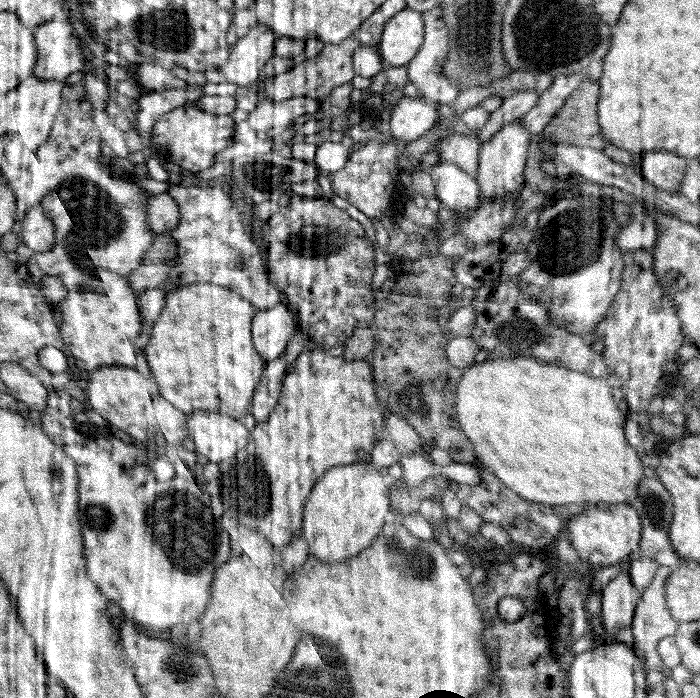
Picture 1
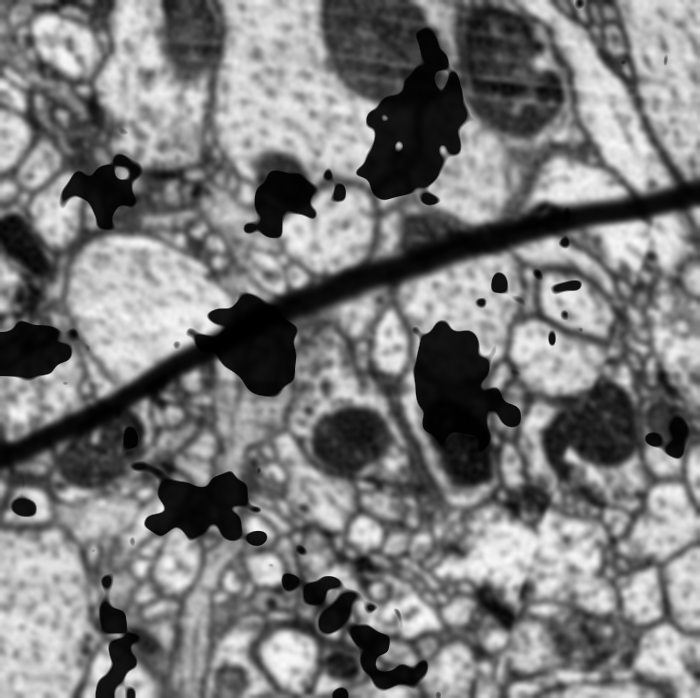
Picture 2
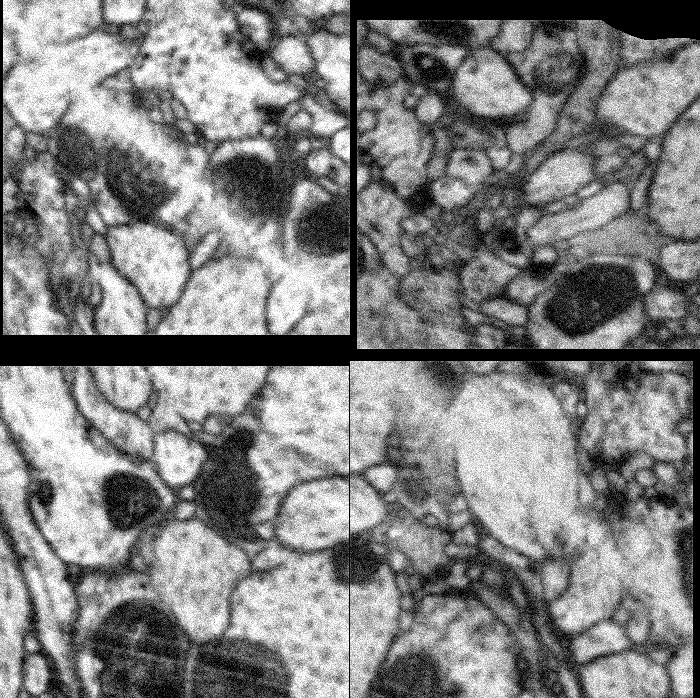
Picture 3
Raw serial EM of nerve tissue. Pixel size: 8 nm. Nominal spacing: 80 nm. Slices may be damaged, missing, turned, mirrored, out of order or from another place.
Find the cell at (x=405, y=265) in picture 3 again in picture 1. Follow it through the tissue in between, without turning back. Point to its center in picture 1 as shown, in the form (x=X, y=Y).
(x=370, y=179)

